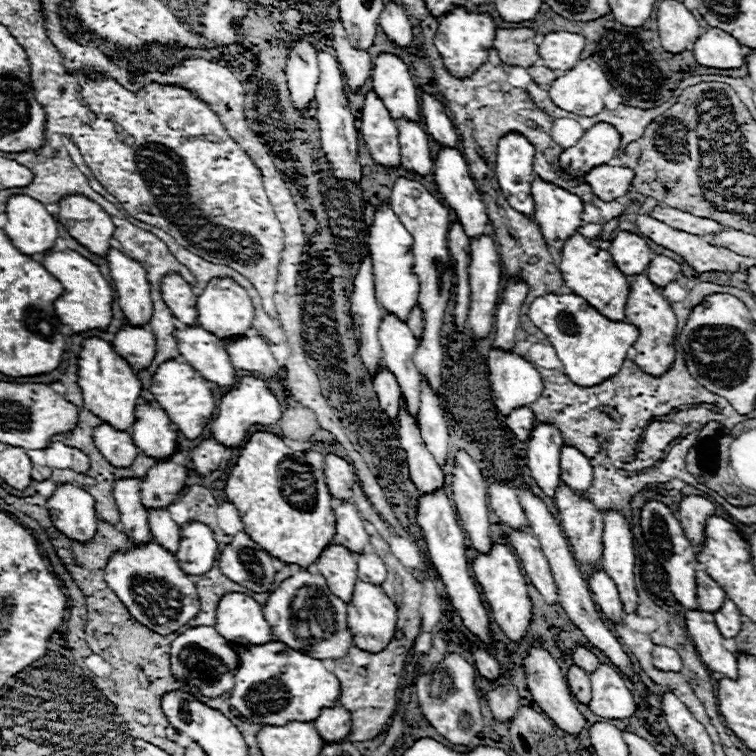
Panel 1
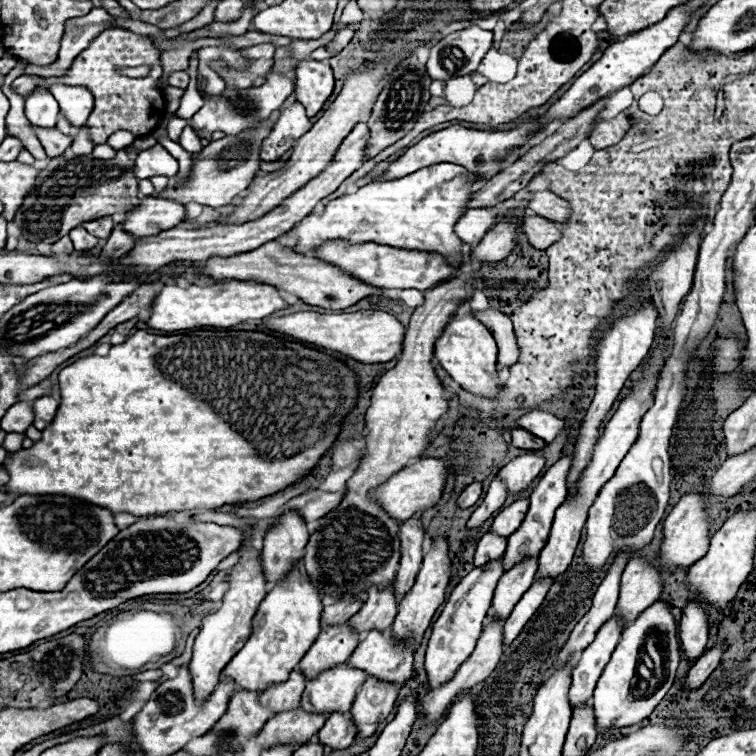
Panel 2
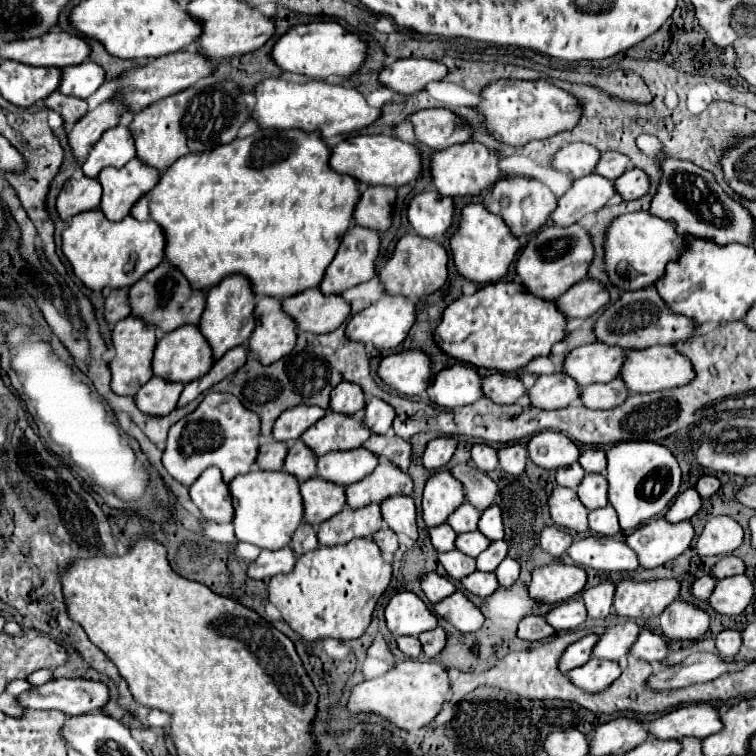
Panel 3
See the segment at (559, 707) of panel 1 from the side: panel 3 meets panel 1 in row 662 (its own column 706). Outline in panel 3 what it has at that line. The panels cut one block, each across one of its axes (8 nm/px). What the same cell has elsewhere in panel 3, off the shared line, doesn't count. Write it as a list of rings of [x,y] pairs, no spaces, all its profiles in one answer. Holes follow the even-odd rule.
[[[714,516],[696,540],[698,556],[732,554],[744,540],[744,530],[730,516]]]

